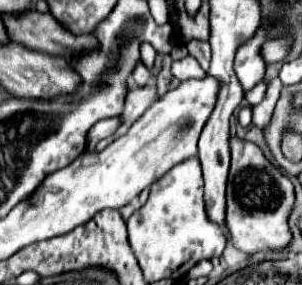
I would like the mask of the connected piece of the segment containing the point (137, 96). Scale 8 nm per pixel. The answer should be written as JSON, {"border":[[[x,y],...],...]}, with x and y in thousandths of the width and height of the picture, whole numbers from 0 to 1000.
{"border":[[[523,186],[507,235],[510,267],[503,267],[497,295],[477,302],[477,309],[437,302],[437,316],[430,316],[424,337],[417,337],[417,379],[411,379],[411,393],[404,393],[404,442],[397,442],[364,484],[331,491],[331,498],[318,505],[318,526],[344,526],[364,498],[377,498],[377,491],[397,484],[404,470],[417,470],[424,449],[437,442],[437,428],[450,428],[450,414],[457,414],[464,400],[477,400],[477,386],[517,351],[517,260],[533,249],[536,228],[536,189]]]}

